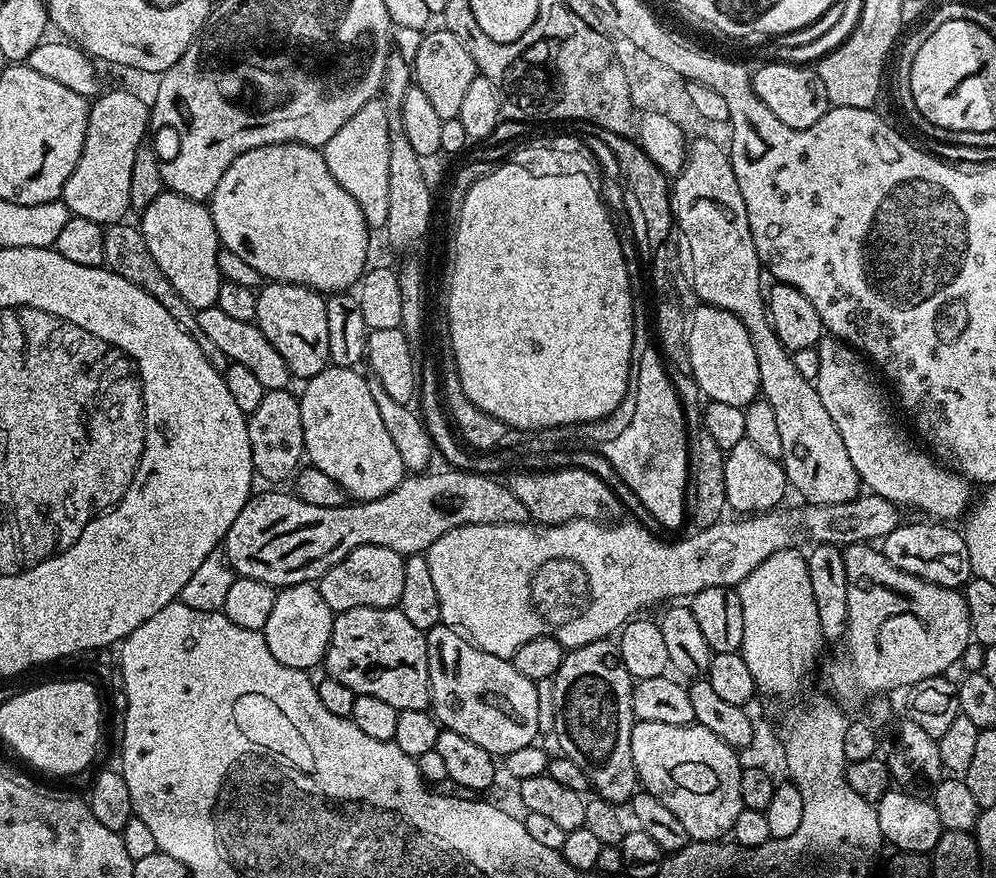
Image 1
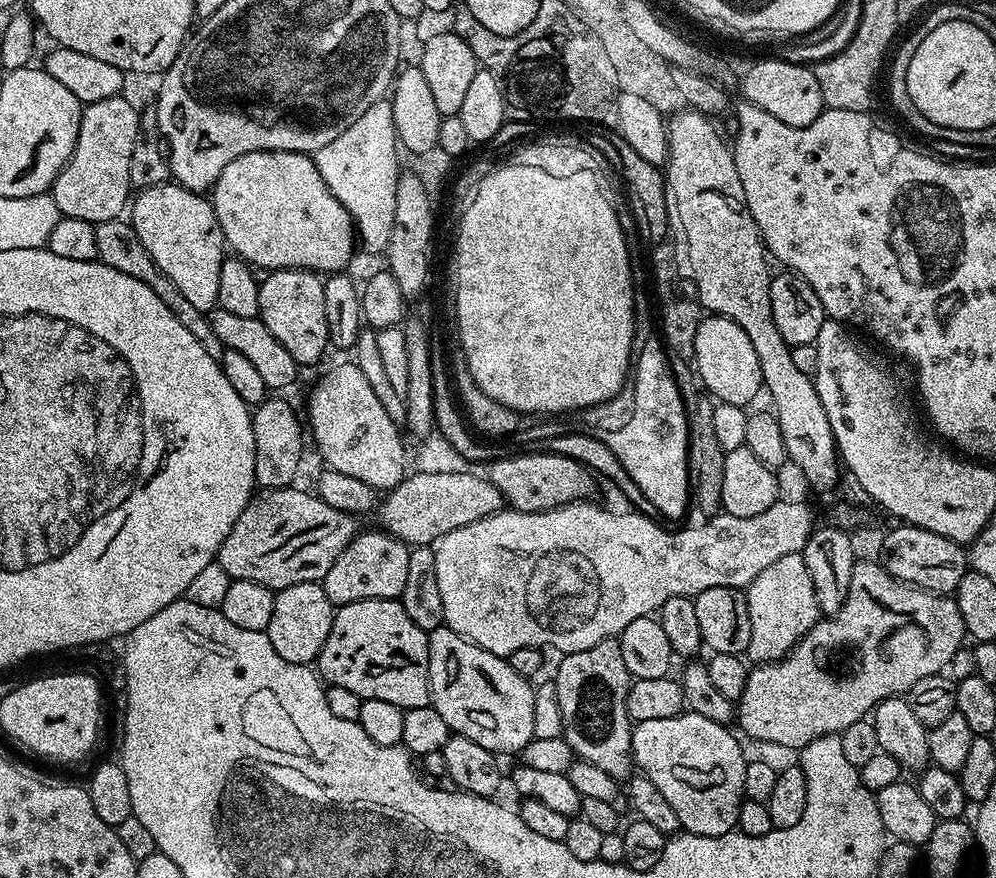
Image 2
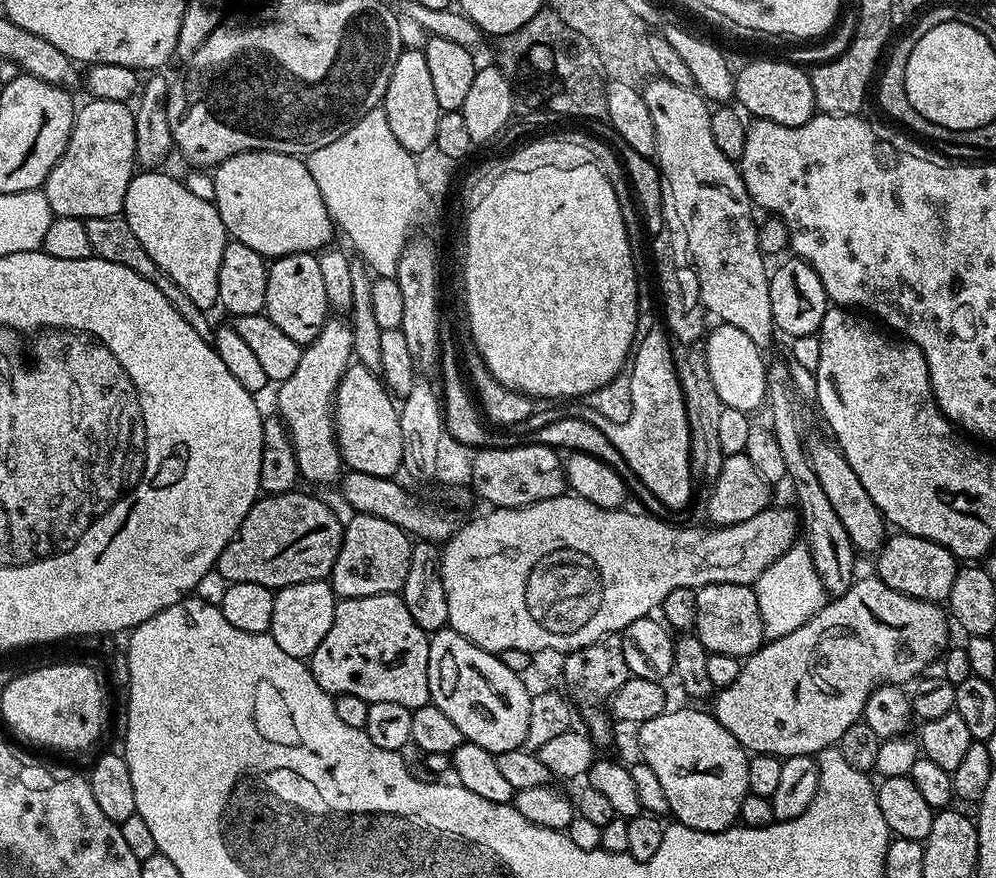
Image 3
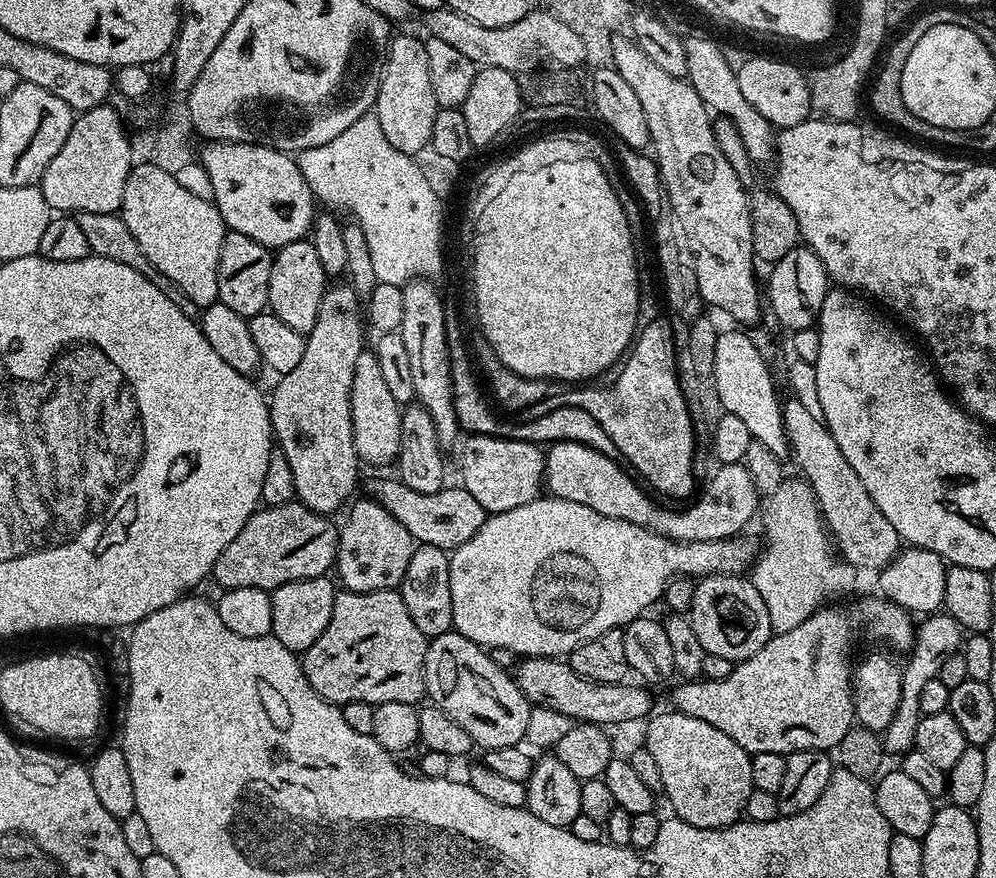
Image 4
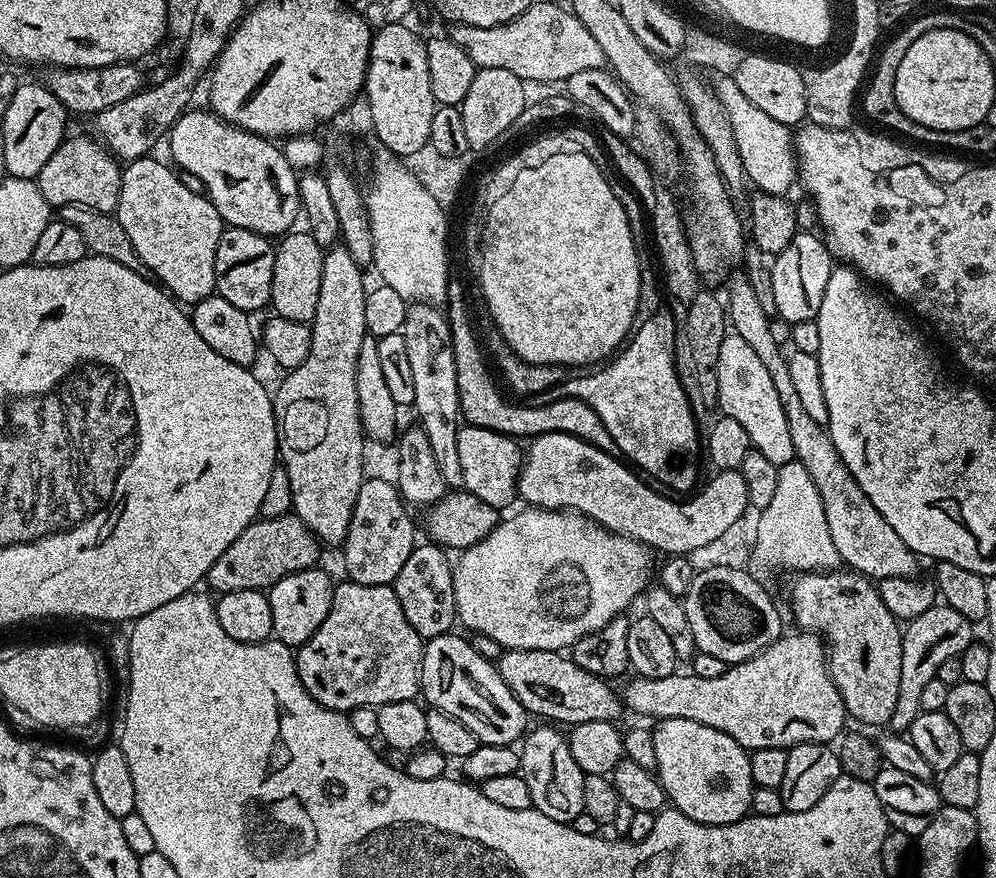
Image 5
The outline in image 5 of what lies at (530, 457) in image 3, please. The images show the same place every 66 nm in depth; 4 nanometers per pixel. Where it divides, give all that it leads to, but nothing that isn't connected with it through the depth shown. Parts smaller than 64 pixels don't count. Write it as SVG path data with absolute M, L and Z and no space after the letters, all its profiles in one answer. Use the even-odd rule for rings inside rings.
M464 424L458 434L458 459L462 461L462 478L464 488L474 498L482 498L482 502L490 502L498 510L518 496L520 482L520 466L524 463L524 452L517 441L494 430L482 430L473 424Z

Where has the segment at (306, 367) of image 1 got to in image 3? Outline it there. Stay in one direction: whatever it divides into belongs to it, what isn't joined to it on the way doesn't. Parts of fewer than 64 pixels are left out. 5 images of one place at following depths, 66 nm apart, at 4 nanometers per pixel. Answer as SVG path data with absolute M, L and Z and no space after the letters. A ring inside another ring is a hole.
M299 252L289 256L275 257L268 264L266 278L266 302L264 312L289 338L301 346L312 344L330 318L330 307L326 296L325 281L322 279L318 255Z

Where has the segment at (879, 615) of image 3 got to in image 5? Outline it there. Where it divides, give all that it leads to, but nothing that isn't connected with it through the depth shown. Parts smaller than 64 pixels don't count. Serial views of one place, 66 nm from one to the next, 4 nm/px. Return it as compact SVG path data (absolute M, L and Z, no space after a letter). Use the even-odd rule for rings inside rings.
M792 630L792 633L782 634L770 646L766 646L758 655L751 656L749 660L744 660L740 664L734 664L725 667L724 672L718 678L698 678L691 674L673 674L666 678L646 678L645 676L636 676L632 678L625 688L622 688L622 699L629 709L632 708L640 716L653 716L653 721L659 722L669 720L670 718L690 718L690 722L702 722L702 726L714 726L714 730L722 730L734 738L746 750L755 750L758 748L793 748L796 744L828 744L835 741L837 737L845 731L846 713L844 703L840 697L838 686L834 678L828 672L828 654L826 645L815 632L811 630Z

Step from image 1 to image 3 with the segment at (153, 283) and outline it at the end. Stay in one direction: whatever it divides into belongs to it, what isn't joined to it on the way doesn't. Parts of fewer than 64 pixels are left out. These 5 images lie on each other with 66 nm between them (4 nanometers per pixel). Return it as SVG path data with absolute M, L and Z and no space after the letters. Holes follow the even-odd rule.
M123 215L90 218L84 221L84 225L86 235L90 237L92 255L95 259L118 262L118 266L126 266L130 270L134 270L134 274L142 274L142 278L146 278L146 282L154 282L154 286L158 286L158 290L162 290L162 294L166 294L170 306L174 306L174 310L178 310L178 314L182 314L182 318L186 318L186 322L190 322L190 326L194 326L195 332L203 340L211 341L213 339L214 324L204 317L207 316L205 309L194 306L194 302L190 302L190 298L186 298L186 294L182 294L182 290L178 290L176 283L160 269L158 262L154 262L154 258L150 258L150 254L146 254L142 242L138 242L138 234L134 234L134 230L130 230Z

